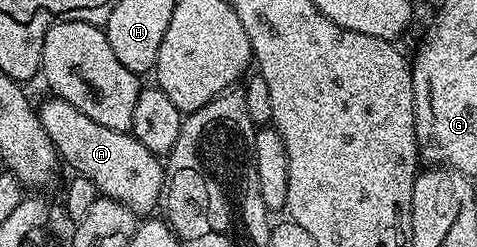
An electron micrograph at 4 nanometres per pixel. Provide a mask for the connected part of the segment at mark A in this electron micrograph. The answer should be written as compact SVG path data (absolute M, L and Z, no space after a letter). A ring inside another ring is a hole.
M52 95L37 111L41 118L41 126L45 126L45 134L49 134L49 142L59 152L59 159L72 169L72 173L89 178L97 186L97 190L110 200L121 202L136 217L143 218L154 208L158 209L165 191L165 164L156 153L145 150L141 142L132 136L130 131L118 132L109 130L109 126L101 126L101 122L93 122L81 114L69 102Z

